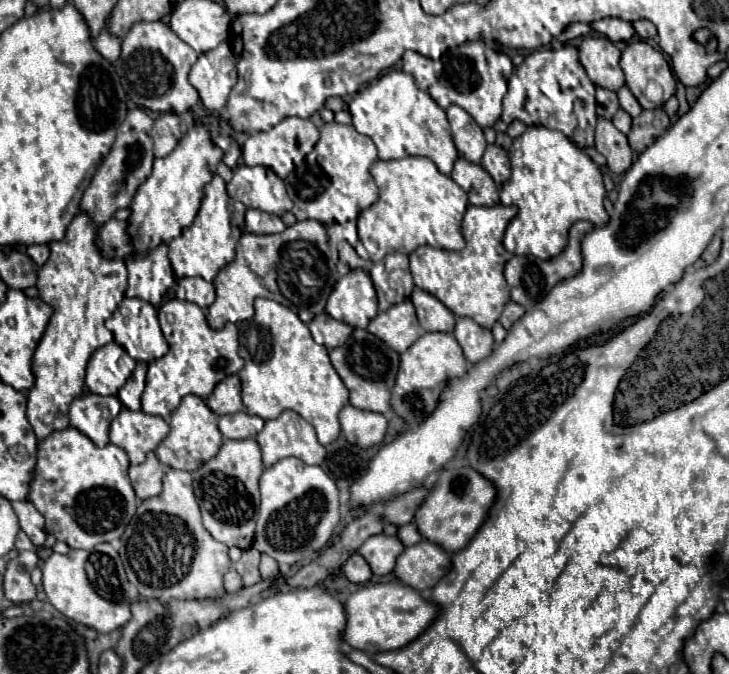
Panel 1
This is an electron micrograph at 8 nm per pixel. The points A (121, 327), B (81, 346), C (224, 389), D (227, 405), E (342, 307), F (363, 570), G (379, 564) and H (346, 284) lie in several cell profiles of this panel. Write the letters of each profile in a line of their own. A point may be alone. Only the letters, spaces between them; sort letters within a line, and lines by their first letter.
A
B
C D
E H
F
G

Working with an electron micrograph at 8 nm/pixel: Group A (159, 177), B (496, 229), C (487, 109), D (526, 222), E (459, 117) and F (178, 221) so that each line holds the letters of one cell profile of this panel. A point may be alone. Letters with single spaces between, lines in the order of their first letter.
A F
B
C
D
E

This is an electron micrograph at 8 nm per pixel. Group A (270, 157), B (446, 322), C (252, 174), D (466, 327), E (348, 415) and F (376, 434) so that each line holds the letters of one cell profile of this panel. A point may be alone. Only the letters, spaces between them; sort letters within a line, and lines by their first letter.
A
B
C
D
E F

